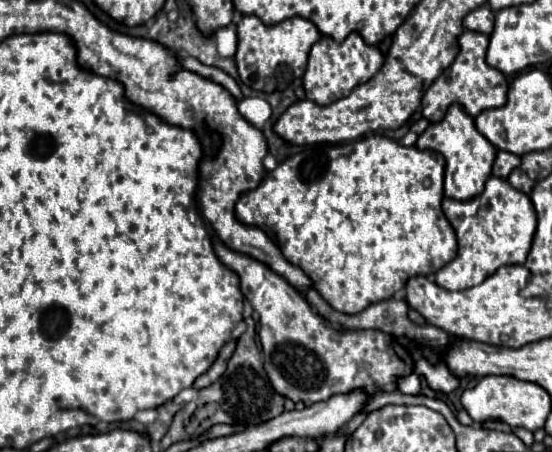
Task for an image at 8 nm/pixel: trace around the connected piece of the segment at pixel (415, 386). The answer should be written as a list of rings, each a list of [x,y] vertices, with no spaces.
[[[415,373],[407,375],[407,377],[401,377],[399,379],[399,393],[407,393],[407,395],[417,395],[421,389],[421,383],[419,383],[419,377]]]

